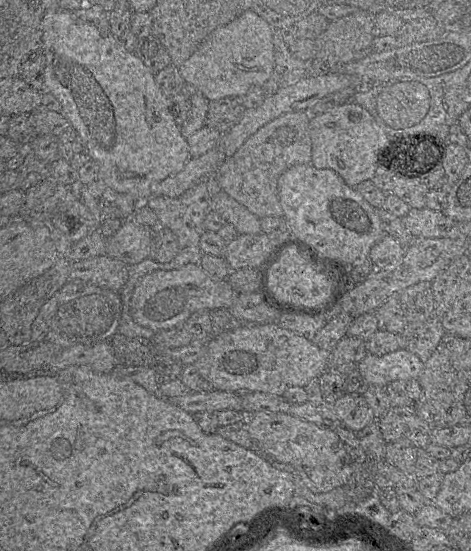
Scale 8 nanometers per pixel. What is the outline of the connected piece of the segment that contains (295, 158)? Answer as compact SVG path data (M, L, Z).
M307 111L289 112L259 128L218 167L216 180L221 191L224 191L258 218L283 218L283 210L277 193L278 179L288 168L297 164L310 163L310 117L311 115Z

